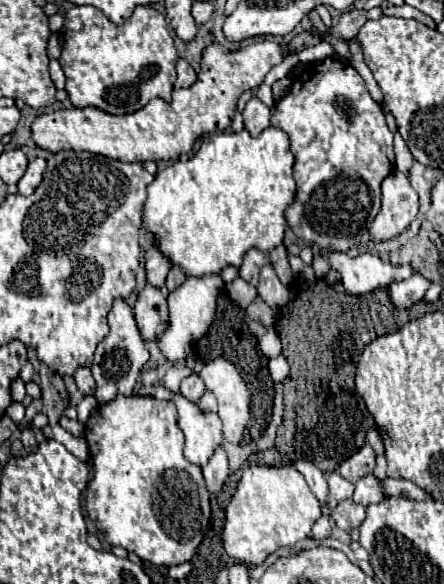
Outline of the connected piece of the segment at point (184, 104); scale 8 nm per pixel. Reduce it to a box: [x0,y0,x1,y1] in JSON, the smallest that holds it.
[32,40,286,162]

